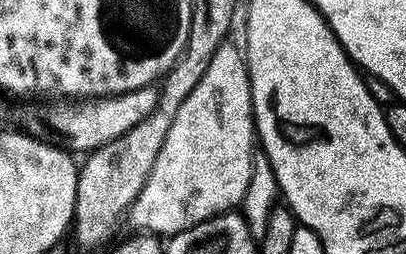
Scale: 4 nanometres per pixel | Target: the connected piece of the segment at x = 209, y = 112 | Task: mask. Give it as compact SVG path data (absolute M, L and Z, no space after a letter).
M228 41L220 45L215 54L217 62L209 65L205 77L197 81L197 89L193 89L193 93L185 97L181 109L177 109L177 117L166 133L153 169L128 211L127 223L133 227L132 230L163 237L163 227L167 227L167 237L170 237L242 204L245 185L249 185L251 176L251 156L257 147L257 132L255 116L251 114L251 82L247 60L244 52L240 48L238 51L233 43Z

